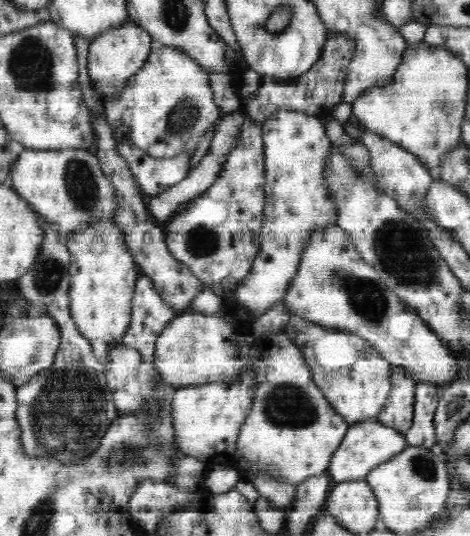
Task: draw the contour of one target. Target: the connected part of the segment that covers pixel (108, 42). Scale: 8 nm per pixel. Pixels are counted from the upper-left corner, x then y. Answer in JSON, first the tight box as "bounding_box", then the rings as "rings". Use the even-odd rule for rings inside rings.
{"bounding_box":[87,21,152,103],"rings":[[[126,21],[120,26],[102,31],[90,41],[87,72],[94,92],[103,103],[124,90],[128,78],[140,70],[151,53],[150,43],[152,40],[151,34],[146,29]]]}

